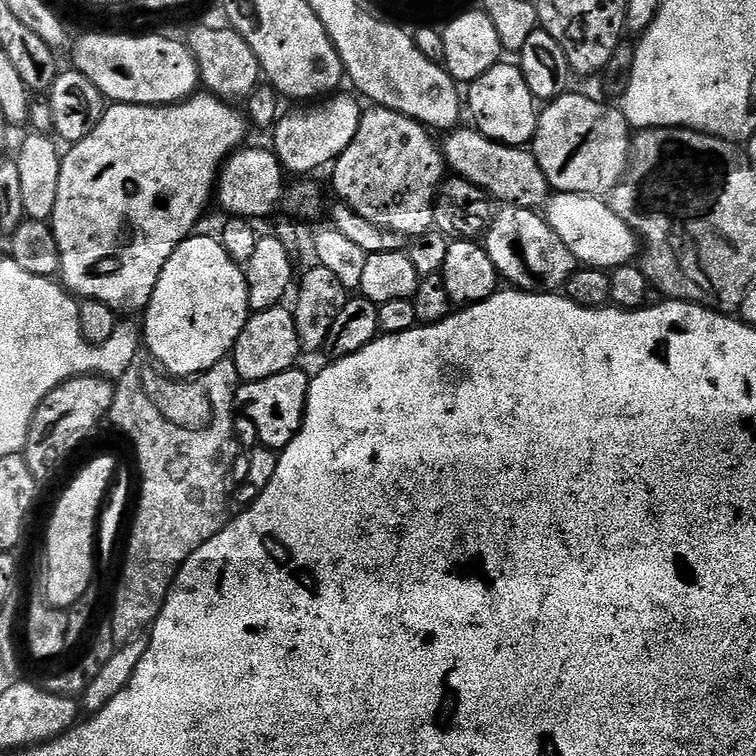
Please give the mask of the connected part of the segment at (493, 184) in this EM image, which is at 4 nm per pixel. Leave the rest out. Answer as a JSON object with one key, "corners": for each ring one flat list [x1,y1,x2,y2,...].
{"corners":[[457,126,442,140,445,165,452,168,457,177,468,180,483,192,504,204,516,204,520,208,539,209,550,195,550,185,542,166,527,147,515,148,509,144,499,144,486,138,475,127]]}

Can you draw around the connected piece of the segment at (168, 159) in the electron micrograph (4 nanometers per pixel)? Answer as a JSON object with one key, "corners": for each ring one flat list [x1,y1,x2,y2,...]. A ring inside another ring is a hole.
{"corners":[[193,94,179,104,117,104,105,107,104,116,82,138,77,144,71,145,63,153,60,162,60,177,58,178,58,202,54,202,54,214,51,218,52,233,58,242,60,251,60,270,59,279,65,288,77,297,85,300,97,300,106,302,118,314,124,312,143,313,147,308,150,298,154,294,154,286,158,286,158,278,170,258,174,254,182,241,187,240,189,236,197,231,196,223,204,216,204,211,208,208,208,203,213,203,214,193,218,188,218,177,228,159,233,152,237,151,245,143,246,137,250,132,249,125,245,117,235,112,231,103,225,102,218,96,211,94]]}

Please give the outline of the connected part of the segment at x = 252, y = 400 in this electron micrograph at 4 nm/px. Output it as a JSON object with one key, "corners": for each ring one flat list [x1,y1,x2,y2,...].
{"corners":[[297,366,282,374,274,374,274,378,262,378,241,383,236,390,235,407,252,423,261,445,273,450,282,450,299,434,304,425,304,411,308,405,309,373]]}

